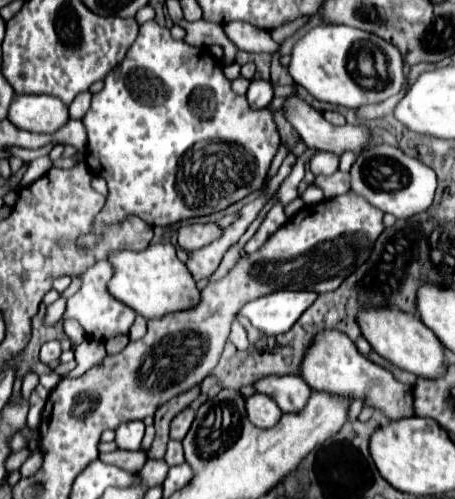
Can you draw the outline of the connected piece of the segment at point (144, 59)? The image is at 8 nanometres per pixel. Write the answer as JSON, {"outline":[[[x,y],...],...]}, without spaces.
{"outline":[[[154,20],[144,22],[140,26],[140,34],[136,38],[136,42],[132,44],[132,48],[128,50],[128,56],[124,58],[124,62],[120,66],[116,66],[104,78],[104,88],[98,94],[92,96],[90,112],[86,112],[86,116],[82,118],[82,124],[84,124],[86,134],[88,134],[86,162],[88,162],[90,170],[92,170],[92,174],[102,176],[108,182],[108,190],[110,192],[106,196],[106,204],[104,204],[102,212],[98,214],[98,220],[94,222],[94,232],[90,232],[90,236],[82,236],[82,240],[78,240],[80,248],[92,248],[94,244],[98,244],[98,240],[102,240],[104,228],[120,224],[120,220],[126,220],[130,216],[138,216],[144,222],[148,222],[150,226],[170,226],[170,224],[176,224],[176,222],[182,222],[182,220],[208,216],[208,214],[226,210],[230,204],[246,198],[252,192],[258,192],[264,186],[266,172],[268,172],[270,162],[272,162],[272,158],[274,158],[274,154],[278,150],[278,144],[280,144],[280,134],[278,134],[278,128],[274,124],[272,112],[268,108],[252,110],[244,96],[234,94],[232,88],[230,88],[230,80],[222,72],[222,64],[214,56],[210,56],[208,48],[194,48],[194,46],[186,44],[184,40],[174,40],[170,36],[170,30],[158,26]]]}

